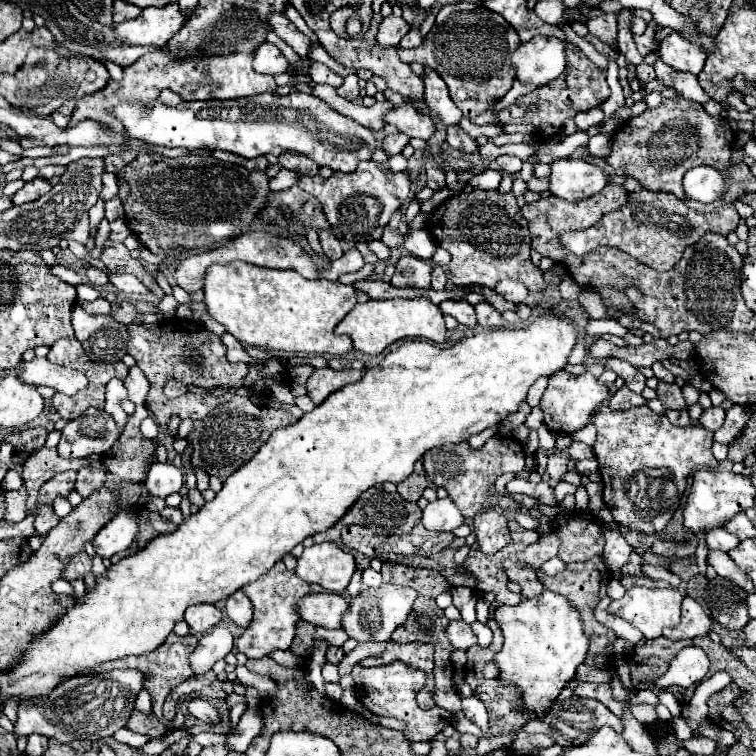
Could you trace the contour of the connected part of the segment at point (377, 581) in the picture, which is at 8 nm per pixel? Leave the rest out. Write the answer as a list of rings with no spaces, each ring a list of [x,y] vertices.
[[[368,568],[368,570],[362,574],[362,584],[364,584],[366,588],[378,588],[378,586],[382,584],[382,574],[376,572],[376,570],[372,570],[372,568]]]

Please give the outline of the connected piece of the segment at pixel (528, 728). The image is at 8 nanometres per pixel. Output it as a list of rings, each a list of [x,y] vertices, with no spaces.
[[[570,696],[562,702],[554,702],[552,708],[546,712],[544,716],[544,722],[538,722],[538,720],[532,720],[528,722],[522,730],[528,732],[528,734],[536,734],[536,732],[542,732],[546,736],[550,736],[556,744],[562,744],[562,746],[580,746],[584,742],[588,742],[592,738],[592,734],[600,728],[600,726],[612,726],[616,732],[622,732],[624,724],[618,716],[614,716],[602,702],[594,700],[594,698],[578,698],[578,696]]]

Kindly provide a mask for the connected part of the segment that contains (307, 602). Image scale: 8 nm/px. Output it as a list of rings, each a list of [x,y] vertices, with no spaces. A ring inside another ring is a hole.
[[[308,594],[298,602],[300,618],[322,628],[342,628],[342,616],[350,610],[348,600],[338,594]]]

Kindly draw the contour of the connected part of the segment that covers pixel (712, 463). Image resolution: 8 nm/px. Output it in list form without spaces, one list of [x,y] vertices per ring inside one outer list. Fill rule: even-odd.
[[[646,404],[630,410],[612,410],[608,406],[602,406],[594,414],[592,422],[598,428],[596,444],[592,448],[600,466],[600,478],[604,486],[602,498],[610,508],[614,520],[630,526],[632,530],[644,534],[654,534],[664,530],[668,520],[678,510],[678,502],[686,490],[690,472],[696,468],[718,468],[718,460],[712,456],[712,436],[714,436],[712,430],[700,424],[678,428],[664,414],[652,412]]]

